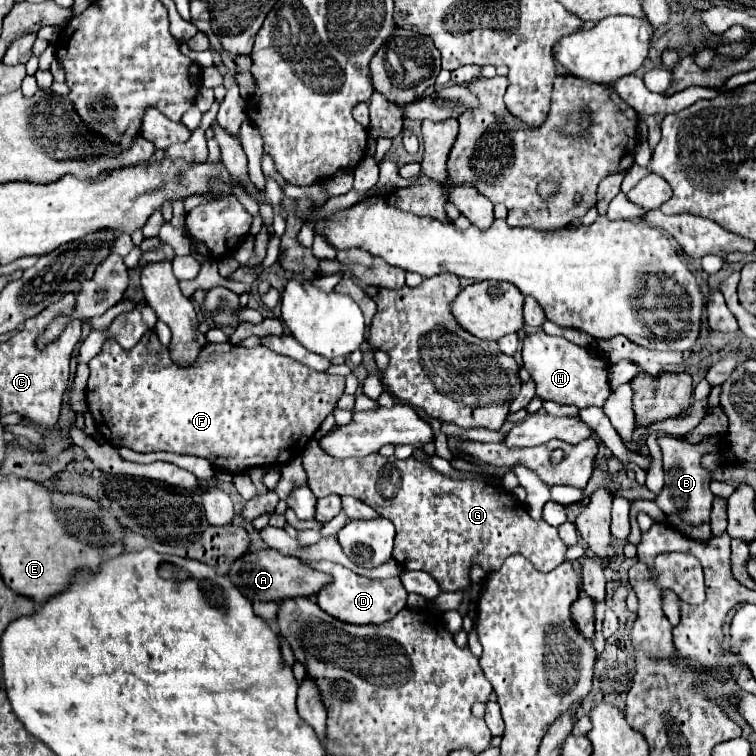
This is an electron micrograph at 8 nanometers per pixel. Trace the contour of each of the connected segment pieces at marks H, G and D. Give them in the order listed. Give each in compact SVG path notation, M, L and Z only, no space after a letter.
M542 329L526 335L526 339L522 341L522 359L524 369L536 383L536 395L542 401L576 405L578 409L590 405L602 407L612 393L608 385L608 363L602 357L566 341L564 337L546 335Z
M312 439L302 451L304 471L308 475L308 485L312 493L320 499L324 495L352 495L366 505L370 505L380 517L390 519L396 525L396 541L392 559L406 571L422 569L430 573L442 591L460 591L470 587L470 567L480 565L486 573L494 573L500 569L506 557L524 555L538 571L550 573L556 569L566 555L566 545L558 537L558 529L548 525L546 521L534 521L526 505L520 503L510 491L490 481L480 479L454 479L438 473L428 463L408 457L382 457L382 455L366 455L364 459L332 459L324 451L320 451L318 443Z
M320 561L320 563L310 563L310 567L316 567L318 571L330 573L334 577L334 581L330 583L330 587L324 587L324 591L320 591L320 595L316 595L316 601L320 601L320 607L336 617L338 621L344 623L352 623L352 625L380 625L390 621L398 611L402 611L406 607L406 589L400 581L400 577L390 577L390 579L366 579L360 577L356 573L352 573L350 569L332 563L332 561Z

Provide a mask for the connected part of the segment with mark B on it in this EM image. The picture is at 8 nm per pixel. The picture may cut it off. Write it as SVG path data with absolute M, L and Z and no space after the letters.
M658 437L658 445L662 449L664 455L664 473L666 473L666 485L662 489L662 493L654 499L654 503L666 513L666 509L678 509L678 515L692 525L698 525L706 519L710 519L710 509L712 509L712 491L710 491L710 481L712 481L712 473L708 469L704 469L700 465L702 457L706 453L714 453L718 451L718 439L712 437L708 441L702 441L698 445L690 445L684 439L678 437Z

